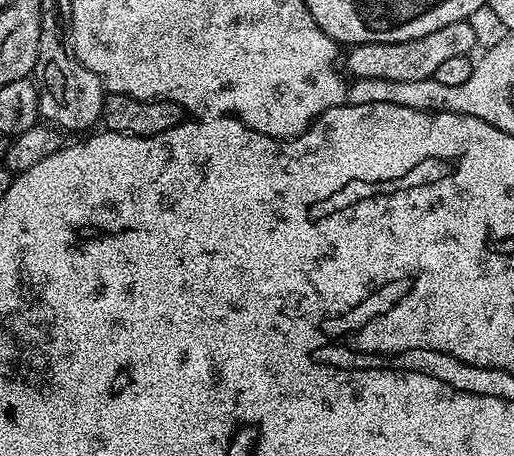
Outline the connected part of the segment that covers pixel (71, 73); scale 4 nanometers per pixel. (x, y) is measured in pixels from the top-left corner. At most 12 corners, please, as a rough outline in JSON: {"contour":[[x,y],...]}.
{"contour":[[41,32],[40,118],[85,133],[105,86],[57,35]]}

